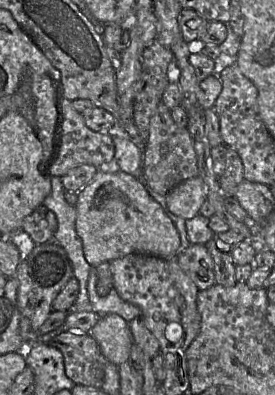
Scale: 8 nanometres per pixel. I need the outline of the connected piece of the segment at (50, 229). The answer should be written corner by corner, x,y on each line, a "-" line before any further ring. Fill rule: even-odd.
41,204
23,219
22,229
29,235
32,243
38,245
55,242
54,234
57,225
56,215

